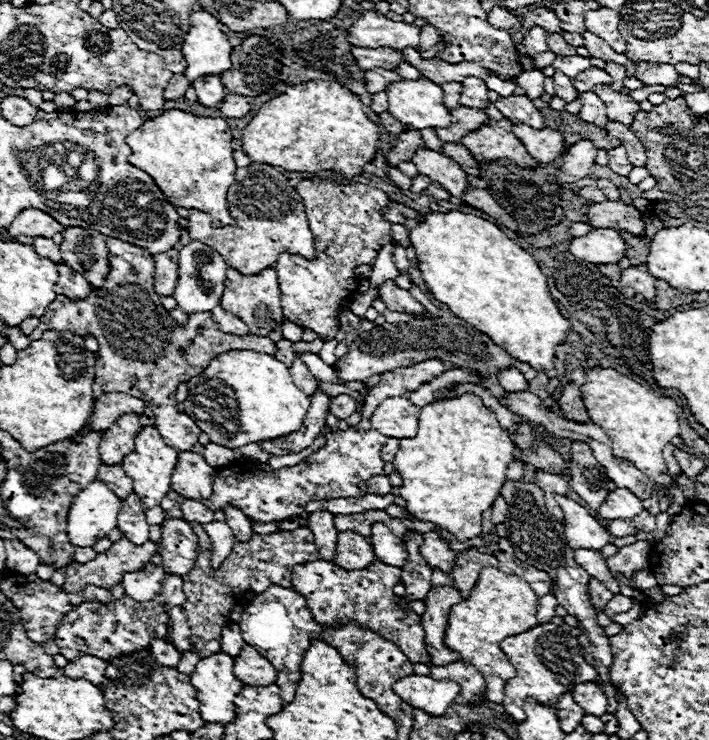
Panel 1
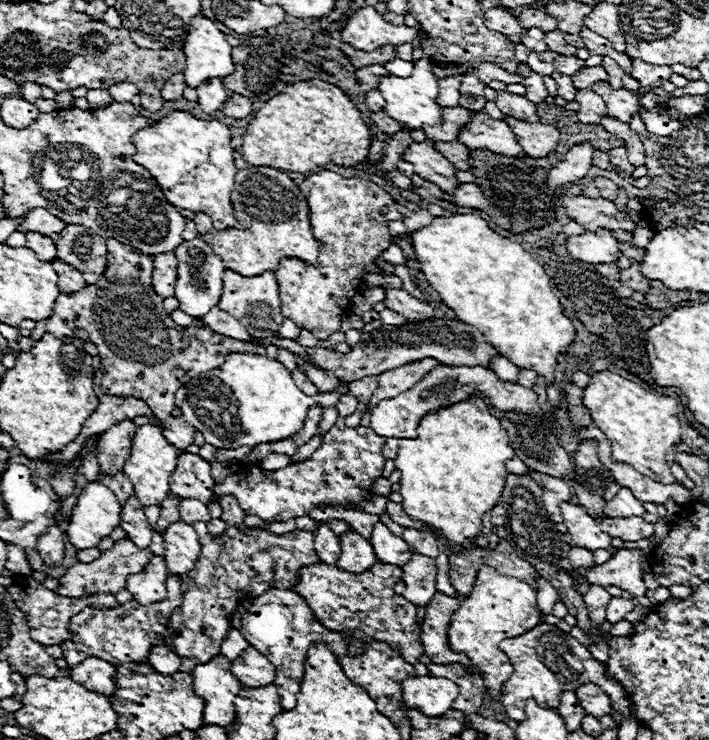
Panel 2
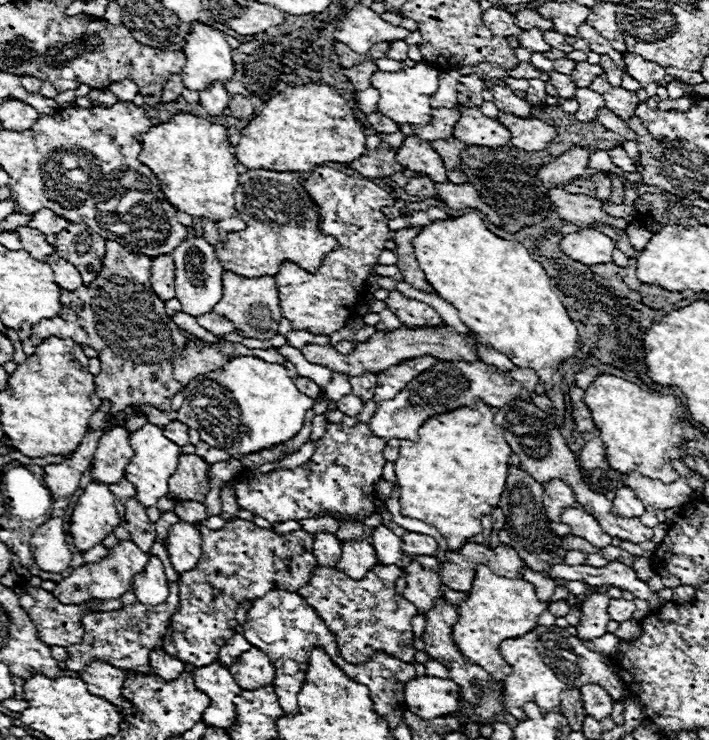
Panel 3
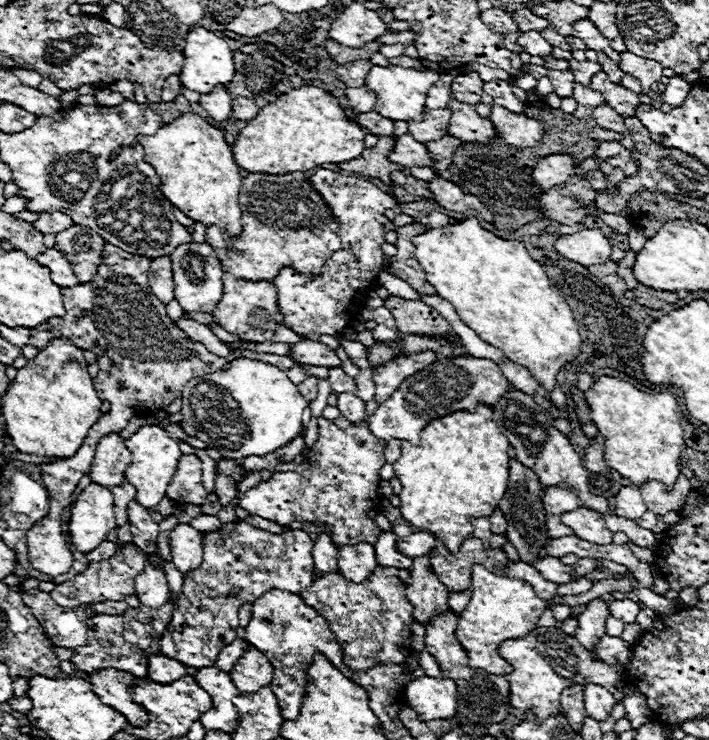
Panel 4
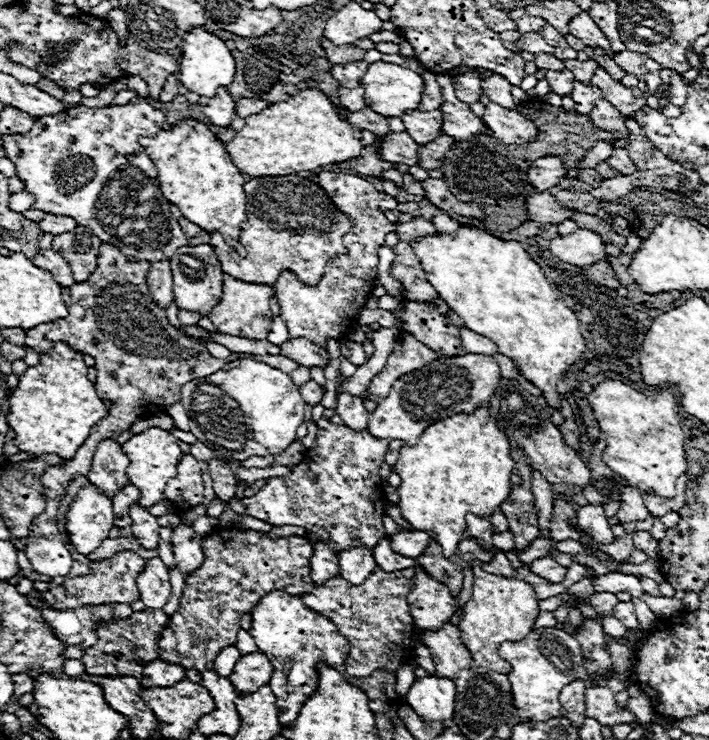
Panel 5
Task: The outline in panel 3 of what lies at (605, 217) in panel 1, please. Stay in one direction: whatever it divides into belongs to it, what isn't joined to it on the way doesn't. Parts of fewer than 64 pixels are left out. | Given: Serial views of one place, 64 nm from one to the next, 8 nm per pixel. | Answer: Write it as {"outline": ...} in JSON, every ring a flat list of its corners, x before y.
{"outline":[[562,188,548,190,556,212,566,220,580,228,590,228,592,224,606,224,614,230,626,230,628,222,624,218,614,218,602,210,602,200,590,198,584,194,568,194]]}

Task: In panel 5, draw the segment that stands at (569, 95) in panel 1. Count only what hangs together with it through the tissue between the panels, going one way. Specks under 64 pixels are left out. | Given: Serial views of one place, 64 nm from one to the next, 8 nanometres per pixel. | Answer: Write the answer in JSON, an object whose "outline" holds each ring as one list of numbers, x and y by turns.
{"outline":[[548,70,548,72,546,72,546,80,548,80,552,92,556,92,556,94,560,94,560,96,568,96,568,94,572,92,574,76,572,76,572,72,568,72,568,70,562,70,562,72,558,72,558,70]]}

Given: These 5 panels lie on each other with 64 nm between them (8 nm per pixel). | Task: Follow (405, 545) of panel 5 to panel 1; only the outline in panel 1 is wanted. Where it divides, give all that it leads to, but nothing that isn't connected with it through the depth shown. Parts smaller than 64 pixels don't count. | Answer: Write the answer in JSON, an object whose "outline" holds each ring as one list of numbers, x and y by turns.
{"outline":[[438,532,424,534,424,544,420,548,420,556,426,560,430,568,438,568,444,574,450,574,456,566,456,552,448,546,446,540,440,538]]}

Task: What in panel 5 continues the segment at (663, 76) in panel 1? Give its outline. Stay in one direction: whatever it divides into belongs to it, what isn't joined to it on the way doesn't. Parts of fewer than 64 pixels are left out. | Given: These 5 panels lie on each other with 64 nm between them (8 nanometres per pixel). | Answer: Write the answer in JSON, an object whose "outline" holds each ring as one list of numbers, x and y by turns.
{"outline":[[624,50,624,52,618,52,614,56,616,64,624,70,624,72,630,72,634,74,638,80,646,82,648,86,648,92,654,92,656,88,662,86,662,80,660,80,660,70,662,66,658,62,654,62,652,58,644,56,644,54,636,54,636,52,630,52,630,50]]}

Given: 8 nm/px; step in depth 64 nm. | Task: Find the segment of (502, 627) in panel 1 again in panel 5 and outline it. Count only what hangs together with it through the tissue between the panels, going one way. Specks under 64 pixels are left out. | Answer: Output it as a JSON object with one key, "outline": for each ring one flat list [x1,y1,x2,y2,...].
{"outline":[[474,566,472,574,474,592,462,610,462,620,458,624,460,640,470,650,472,664,476,668,488,668,498,674,508,674,512,672,512,668,506,660,498,656,498,646,504,640,522,640,524,636,528,636,528,632,534,630,534,622,540,614,538,598,534,594,534,588,524,580,496,576,484,572,480,566]]}

